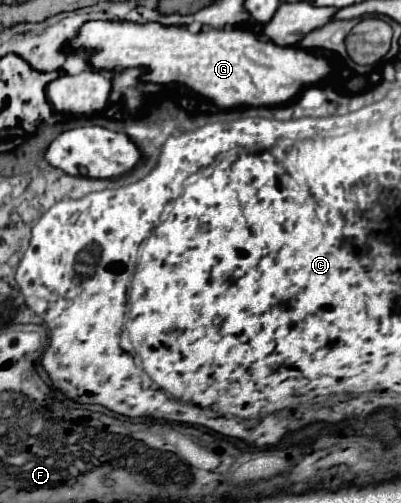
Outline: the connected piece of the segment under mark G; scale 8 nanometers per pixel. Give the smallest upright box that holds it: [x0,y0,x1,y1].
[64,21,330,109]

